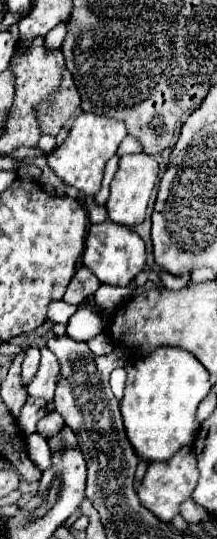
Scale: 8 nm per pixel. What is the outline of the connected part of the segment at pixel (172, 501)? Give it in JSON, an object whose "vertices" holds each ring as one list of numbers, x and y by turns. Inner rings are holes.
{"vertices":[[186,445,186,449,180,449,170,461,160,461,160,465,148,465,148,471,144,479,140,481,136,493,140,497,140,503,152,511,160,521,168,523,178,513,178,507,182,501,190,499,194,487,198,481,198,469,196,469,196,457,194,447]]}

